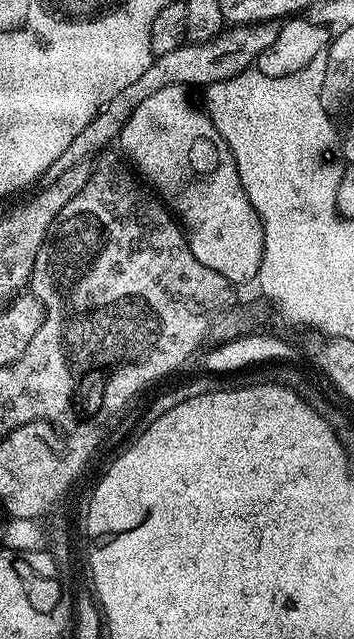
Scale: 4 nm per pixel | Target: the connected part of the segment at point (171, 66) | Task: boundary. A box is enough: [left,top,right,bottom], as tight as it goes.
[44,23,278,182]

